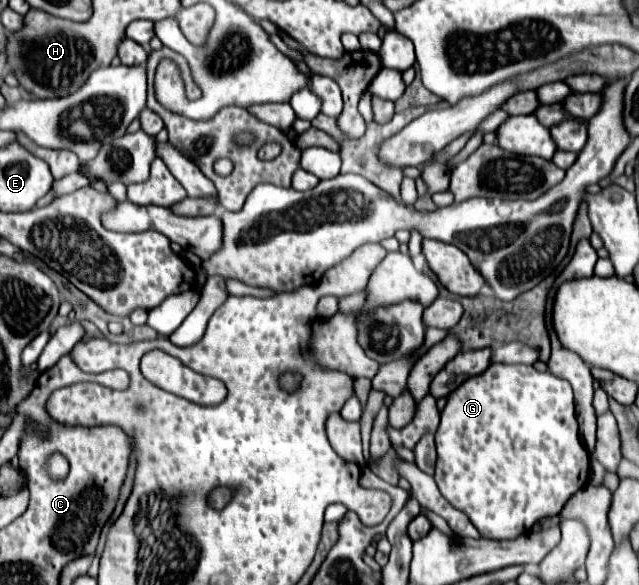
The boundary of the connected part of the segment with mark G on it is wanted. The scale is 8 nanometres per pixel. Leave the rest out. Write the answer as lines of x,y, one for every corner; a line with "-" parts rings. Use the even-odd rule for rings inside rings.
491,364
483,374
465,380
447,398
435,434
435,482
441,494
469,516
483,538
507,540
529,532
541,518
557,516
565,500
589,478
589,454
581,442
571,384
527,364

